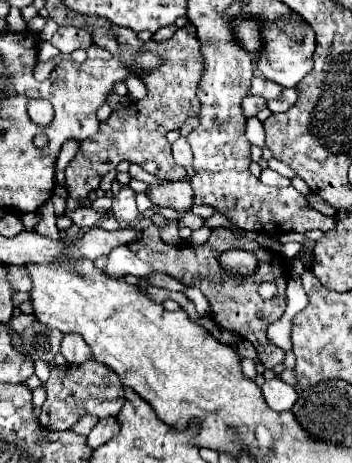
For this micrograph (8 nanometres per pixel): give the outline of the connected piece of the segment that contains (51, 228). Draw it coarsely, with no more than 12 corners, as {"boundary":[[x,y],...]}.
{"boundary":[[50,199],[40,208],[43,220],[35,232],[47,238],[59,238]]}

